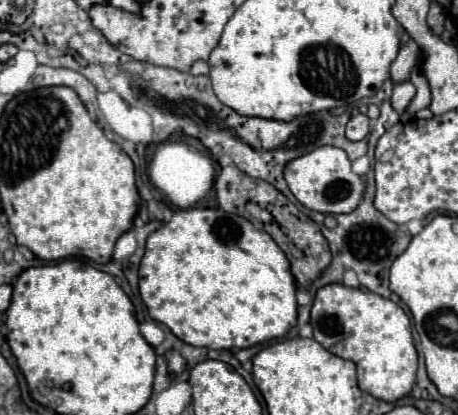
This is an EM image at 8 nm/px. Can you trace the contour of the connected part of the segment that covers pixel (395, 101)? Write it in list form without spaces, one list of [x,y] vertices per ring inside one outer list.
[[[410,81],[396,83],[394,91],[392,91],[392,97],[390,97],[392,107],[402,115],[406,111],[406,107],[410,105],[410,101],[414,99],[414,95],[416,95],[416,89],[414,89],[414,85]]]

